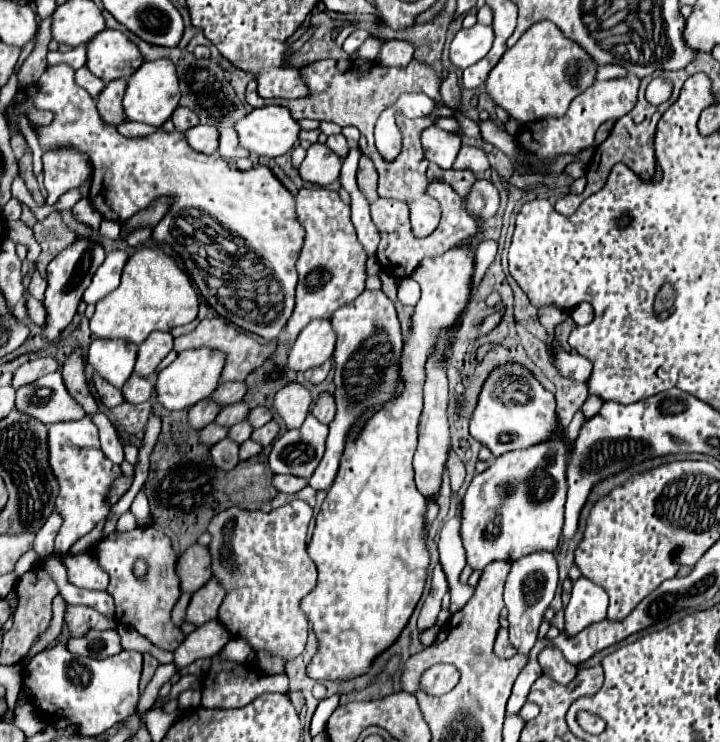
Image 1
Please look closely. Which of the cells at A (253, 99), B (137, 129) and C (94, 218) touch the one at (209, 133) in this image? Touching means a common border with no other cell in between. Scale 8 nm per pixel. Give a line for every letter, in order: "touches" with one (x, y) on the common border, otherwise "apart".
A: apart
B: apart
C: apart

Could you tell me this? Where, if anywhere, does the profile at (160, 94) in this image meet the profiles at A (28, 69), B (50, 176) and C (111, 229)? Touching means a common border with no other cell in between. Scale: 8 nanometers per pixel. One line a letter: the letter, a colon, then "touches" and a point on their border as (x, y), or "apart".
A: apart
B: apart
C: apart

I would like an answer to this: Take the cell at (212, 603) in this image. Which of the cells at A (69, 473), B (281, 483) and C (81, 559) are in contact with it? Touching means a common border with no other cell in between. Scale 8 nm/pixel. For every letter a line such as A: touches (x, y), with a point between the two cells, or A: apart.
A: apart
B: apart
C: apart

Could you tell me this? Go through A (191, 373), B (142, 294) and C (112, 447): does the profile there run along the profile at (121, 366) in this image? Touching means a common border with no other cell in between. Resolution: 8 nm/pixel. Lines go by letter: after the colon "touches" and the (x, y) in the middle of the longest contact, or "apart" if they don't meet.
A: apart
B: touches (119, 337)
C: apart

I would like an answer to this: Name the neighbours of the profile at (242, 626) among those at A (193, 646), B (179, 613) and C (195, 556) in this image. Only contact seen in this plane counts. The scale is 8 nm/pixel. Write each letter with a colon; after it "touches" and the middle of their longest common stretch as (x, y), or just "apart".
A: touches (225, 627)
B: apart
C: touches (210, 560)

